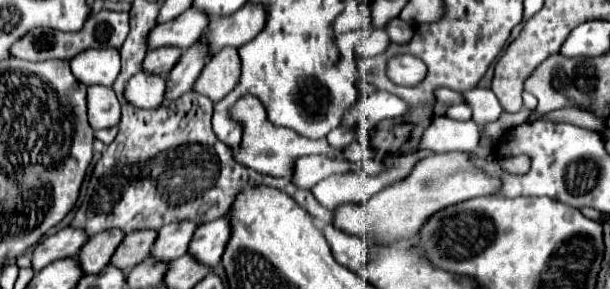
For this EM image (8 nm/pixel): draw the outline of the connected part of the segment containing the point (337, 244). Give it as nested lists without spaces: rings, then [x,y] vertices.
[[[325,225],[323,233],[331,245],[331,251],[335,259],[345,265],[351,271],[361,271],[365,265],[365,245],[361,237],[353,237],[347,233],[341,233],[339,229]]]

